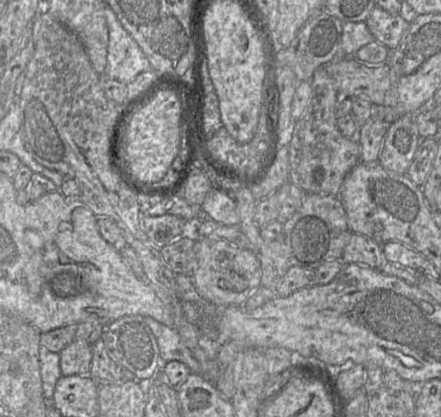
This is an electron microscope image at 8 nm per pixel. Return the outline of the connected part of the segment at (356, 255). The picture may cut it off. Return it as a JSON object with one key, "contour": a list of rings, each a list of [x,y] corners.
{"contour":[[[360,234],[352,235],[343,249],[340,261],[344,265],[356,263],[371,268],[378,268],[389,262],[385,257],[381,244]]]}

